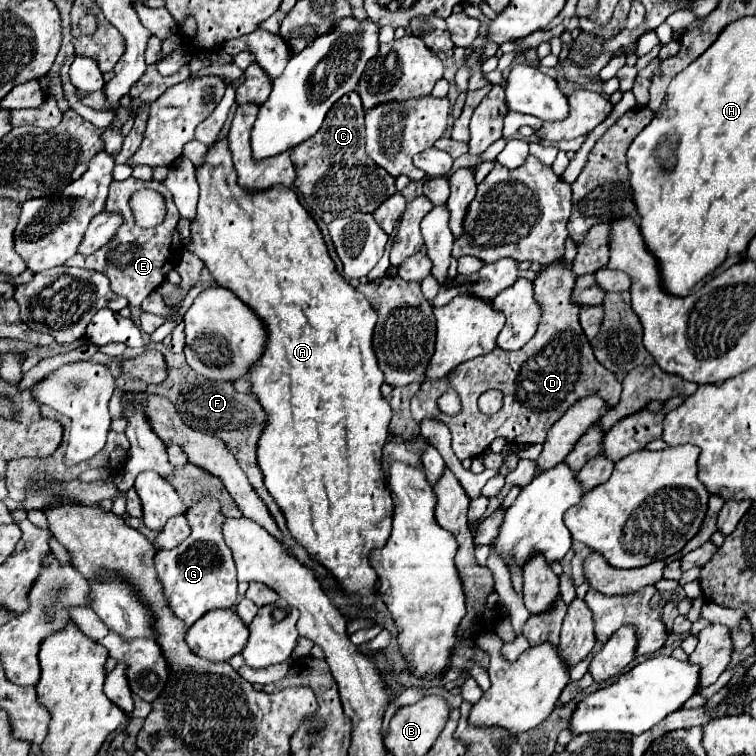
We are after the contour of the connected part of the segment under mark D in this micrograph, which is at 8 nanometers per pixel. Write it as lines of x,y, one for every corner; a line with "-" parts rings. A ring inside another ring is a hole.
558,259
544,267
544,271
534,281
534,293
544,305
544,317
536,335
518,351
504,351
496,347
488,355
474,357
460,363
448,377
426,379
420,391
412,397
410,409
416,421
424,417
434,417
444,421
452,431
452,449
456,457
468,459
482,455
488,445
498,437
506,437
512,445
534,445
544,443
548,429
564,415
564,411
578,399
598,393
604,401
614,407
620,399
622,385
616,375
602,367
592,351
580,325
580,305
572,301
576,275
566,259
-
452,387
460,397
460,413
446,415
438,409
438,397
-
488,389
500,389
504,393
504,405
494,415
480,413
476,401
480,393

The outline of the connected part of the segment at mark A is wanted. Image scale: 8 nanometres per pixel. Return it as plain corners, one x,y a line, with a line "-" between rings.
218,139
214,145
208,147
208,153
204,155
204,163
200,167
196,167
196,179
200,183
200,199
198,199
196,217
190,221
192,239
190,239
190,243
184,245
184,251
200,257
204,261
204,265
208,267
208,271
212,273
214,281
220,287
234,291
234,295
238,295
246,305
250,305
254,309
254,313
258,313
258,317
266,323
268,333
270,333
264,357
254,365
254,369
250,373
252,393
258,397
258,401
264,405
264,409
268,409
268,425
264,427
264,433
262,433
260,445
258,445
258,461
260,461
260,469
264,473
264,483
266,483
270,495
278,501
280,509
284,511
292,537
298,539
308,549
310,557
314,557
324,567
328,567
330,573
340,581
340,585
348,593
360,595
362,605
372,605
374,591
376,591
374,587
376,587
378,577
368,561
368,555
374,547
384,545
384,541
388,539
388,533
390,533
390,523
392,523
392,497
388,493
388,487
384,483
380,483
384,479
384,473
380,469
380,457
382,457
382,447
388,441
388,423
392,417
392,409
380,393
384,375
378,369
376,355
372,353
372,331
374,331
374,325
378,319
376,311
372,309
368,299
364,295
356,293
356,289
350,283
346,283
342,279
342,275
336,271
336,265
328,255
328,247
324,243
324,237
322,237
316,221
300,205
298,195
290,187
274,185
264,191
248,191
238,183
238,175
232,165
232,153
228,147
228,139

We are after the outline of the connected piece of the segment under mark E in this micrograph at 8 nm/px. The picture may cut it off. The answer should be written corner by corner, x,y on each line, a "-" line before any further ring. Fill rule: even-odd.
126,179
126,181
112,181
110,185
110,193
108,193
108,201
106,201
106,209
112,211
120,211
124,215
124,225
116,231
116,237
112,237
112,241
108,241
108,245
104,245
104,249
98,249
96,253
82,257
76,255
72,257
72,261
68,261
66,265
70,267
86,267
92,271
100,271
110,279
110,287
114,293
122,295
128,299
131,306
140,306
142,301
162,285
162,281
166,279
166,273
170,269
174,269
180,261
180,253
182,253
182,243
176,237
176,223
180,219
180,213
174,205
172,193
160,183
160,181
140,181
140,179
-
148,187
154,189
158,193
162,193
162,197
166,199
166,219
162,225
154,227
154,229
142,229
134,223
134,213
130,209
130,197
134,191

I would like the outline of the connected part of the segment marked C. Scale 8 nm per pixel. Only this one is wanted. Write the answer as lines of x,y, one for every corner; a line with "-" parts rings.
356,91
340,97
328,111
318,133
292,149
292,163
296,167
294,185
324,223
356,211
374,213
376,207
396,193
394,177
380,169
364,151
364,107

